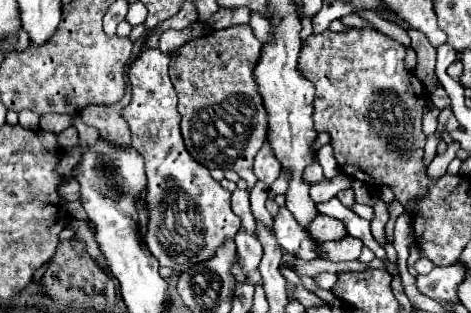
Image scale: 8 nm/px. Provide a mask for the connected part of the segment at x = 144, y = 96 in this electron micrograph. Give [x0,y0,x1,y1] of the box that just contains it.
[124,49,240,271]

